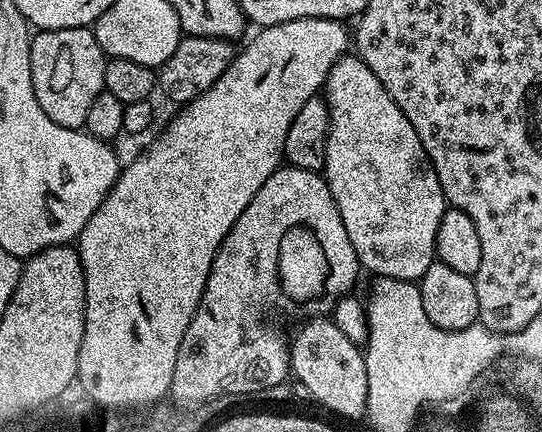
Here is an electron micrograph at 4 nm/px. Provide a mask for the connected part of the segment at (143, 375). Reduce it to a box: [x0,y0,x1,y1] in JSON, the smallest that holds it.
[76,18,352,410]

